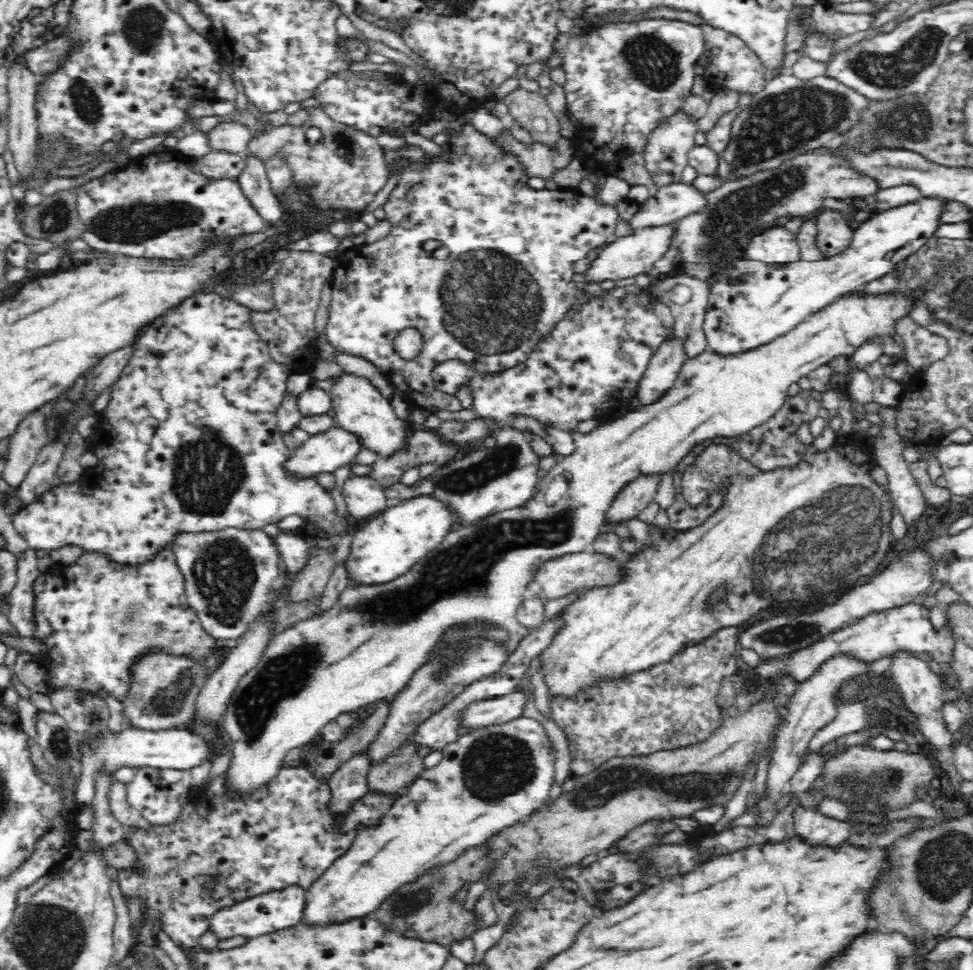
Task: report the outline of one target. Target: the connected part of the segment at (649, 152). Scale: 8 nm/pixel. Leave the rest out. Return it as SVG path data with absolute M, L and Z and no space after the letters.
M682 110L665 118L658 126L651 130L645 138L643 146L644 166L650 174L650 180L654 186L662 188L666 185L682 183L682 171L687 165L688 151L696 145L694 137L699 134L698 125L693 120L682 114Z

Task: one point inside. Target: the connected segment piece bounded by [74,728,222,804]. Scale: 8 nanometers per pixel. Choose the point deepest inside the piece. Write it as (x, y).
(176, 749)

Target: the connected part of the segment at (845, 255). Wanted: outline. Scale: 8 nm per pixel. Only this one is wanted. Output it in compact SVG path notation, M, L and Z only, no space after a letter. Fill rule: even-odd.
M922 198L916 202L897 206L871 215L870 220L854 227L850 246L840 254L818 261L798 260L788 264L766 264L743 256L729 262L725 269L718 269L711 279L708 306L705 308L702 332L706 337L706 351L720 356L732 356L758 346L770 344L772 340L788 334L798 324L822 308L833 304L838 298L863 288L870 279L892 271L906 256L910 256L928 239L934 237L934 230L940 224L938 215L944 200Z

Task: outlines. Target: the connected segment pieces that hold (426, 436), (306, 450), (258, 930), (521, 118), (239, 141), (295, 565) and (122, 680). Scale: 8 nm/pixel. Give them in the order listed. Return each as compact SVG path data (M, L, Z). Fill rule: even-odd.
M417 427L416 431L408 438L406 448L396 452L388 458L378 457L371 465L369 475L376 478L384 488L400 482L400 478L410 468L423 464L436 464L444 466L458 452L455 444L446 445L437 435L424 427Z
M338 426L310 435L293 449L283 462L283 470L293 478L312 478L322 472L334 472L344 464L352 463L362 450L361 442L351 432Z
M291 884L286 888L260 893L256 896L242 899L236 904L219 908L212 915L210 929L216 933L218 940L224 940L234 936L242 936L248 940L255 936L269 933L270 931L298 925L304 907L304 887L298 884Z
M518 87L501 100L507 106L510 116L528 130L534 142L556 148L560 136L560 122L546 103L546 96L540 92L528 92Z
M236 121L221 122L208 132L212 149L239 154L254 135L248 126Z
M282 531L273 537L273 541L280 553L284 572L292 575L302 570L307 561L308 538Z
M172 548L160 550L152 562L138 564L138 566L116 564L104 554L95 554L95 552L91 554L84 553L76 562L72 563L72 566L68 565L64 570L60 570L60 574L50 576L50 574L42 573L38 576L38 580L34 582L34 595L36 595L34 615L36 615L36 623L38 623L38 632L36 632L34 638L37 638L48 648L44 654L43 661L46 661L45 670L48 671L48 681L50 681L50 685L54 686L54 690L59 689L62 685L72 685L76 689L90 689L90 691L98 693L110 693L117 700L120 700L120 697L127 691L129 666L140 653L164 649L168 653L184 653L184 655L192 655L196 659L201 659L202 657L210 658L210 656L214 656L212 652L214 652L214 648L217 648L216 639L203 630L199 618L195 615L194 610L190 608L187 594L185 593L185 580L175 563L175 554Z

